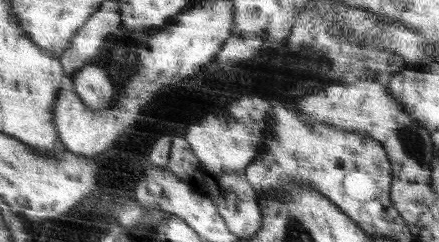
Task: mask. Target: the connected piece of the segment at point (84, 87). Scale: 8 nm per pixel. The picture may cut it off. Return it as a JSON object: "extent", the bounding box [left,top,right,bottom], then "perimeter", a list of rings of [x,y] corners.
{"extent":[69,63,115,110],"perimeter":[[[87,63],[73,75],[69,87],[84,99],[89,108],[101,110],[113,105],[115,86],[107,76],[107,70],[101,66]]]}

